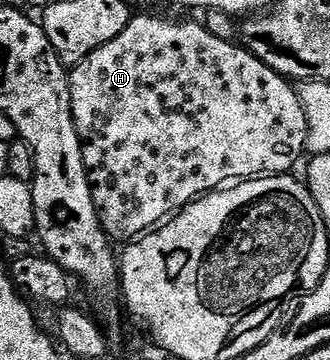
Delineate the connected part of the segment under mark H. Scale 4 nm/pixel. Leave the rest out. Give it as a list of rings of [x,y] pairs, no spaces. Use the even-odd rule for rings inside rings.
[[[131,16],[128,27],[124,27],[124,31],[120,31],[120,35],[112,39],[112,43],[104,43],[104,47],[96,47],[96,51],[92,51],[88,59],[84,59],[69,70],[68,76],[72,119],[76,123],[76,135],[80,139],[80,147],[84,155],[84,167],[92,191],[92,203],[96,207],[106,236],[114,243],[119,243],[118,241],[129,243],[143,236],[198,198],[205,197],[207,193],[217,191],[231,183],[267,175],[289,174],[293,170],[290,168],[298,160],[299,162],[303,160],[302,153],[307,152],[308,119],[304,115],[304,107],[298,98],[297,88],[287,78],[272,71],[272,67],[256,59],[256,55],[252,55],[241,44],[233,45],[232,42],[217,37],[212,30],[205,29],[194,21],[169,21],[166,17]]]

